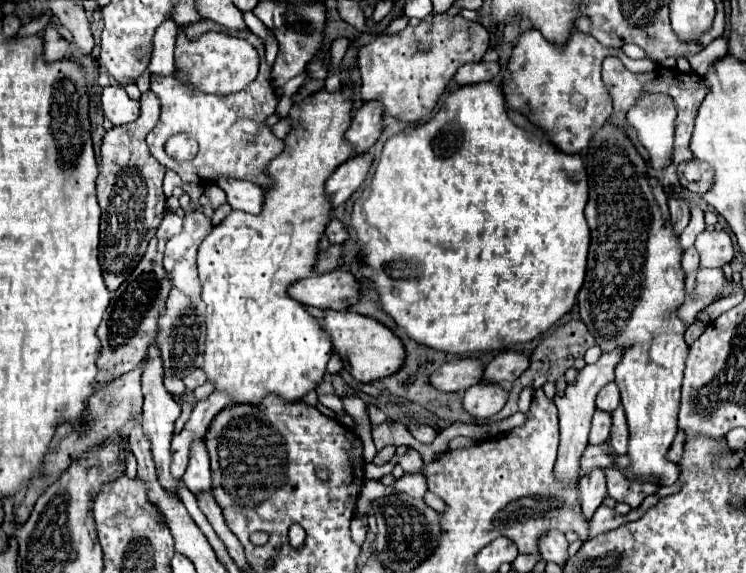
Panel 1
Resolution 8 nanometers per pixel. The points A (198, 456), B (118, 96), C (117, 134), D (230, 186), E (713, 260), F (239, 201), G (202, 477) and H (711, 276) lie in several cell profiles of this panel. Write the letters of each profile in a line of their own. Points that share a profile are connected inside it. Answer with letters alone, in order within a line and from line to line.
A G
B
C
D F
E
H

